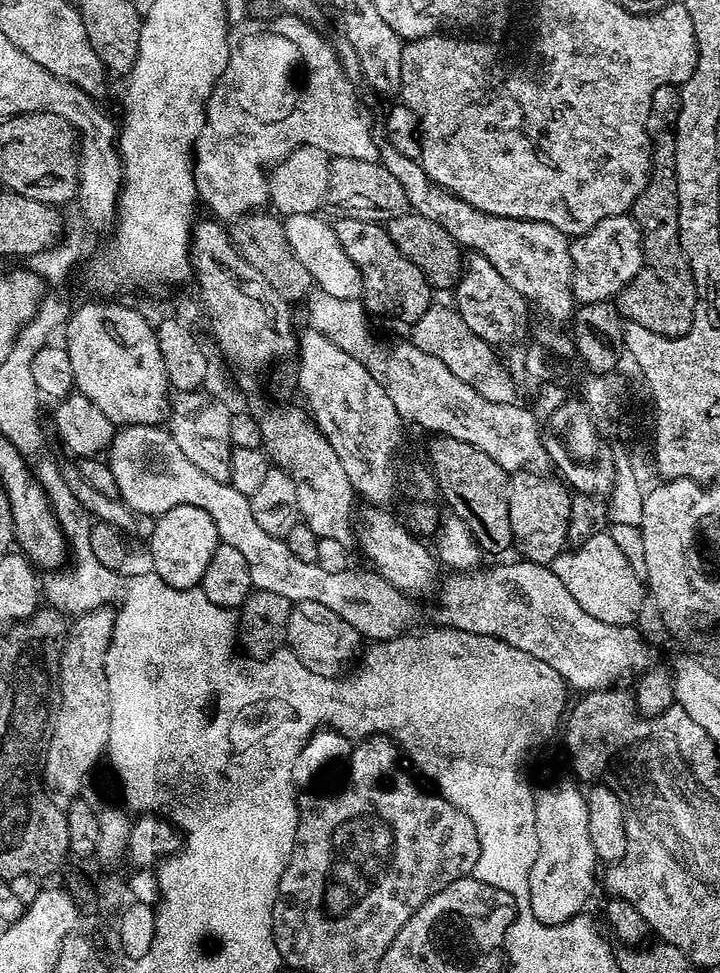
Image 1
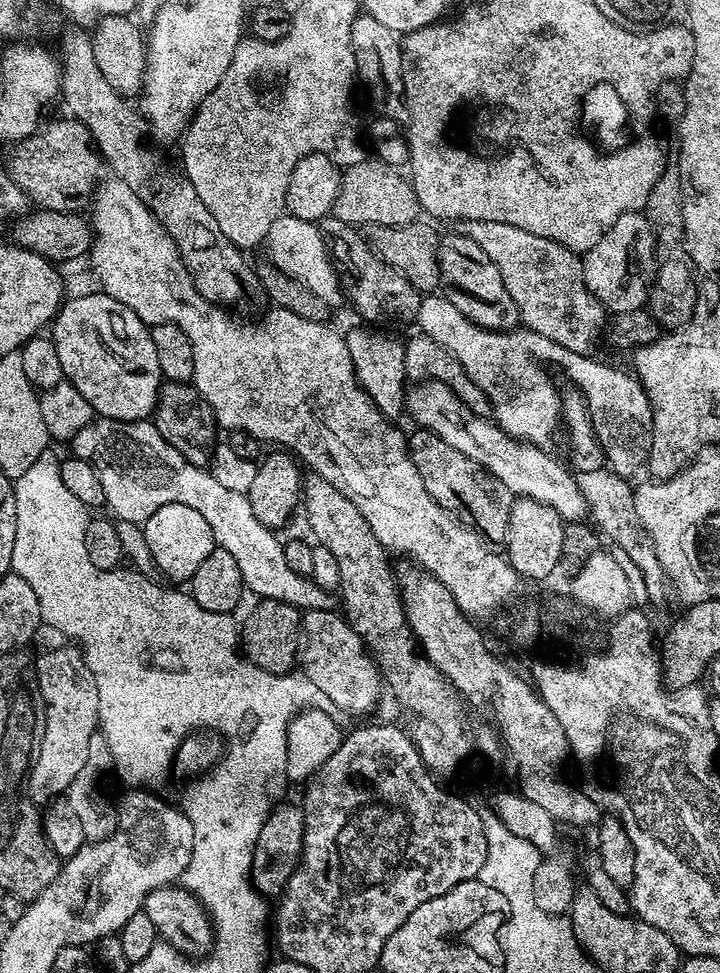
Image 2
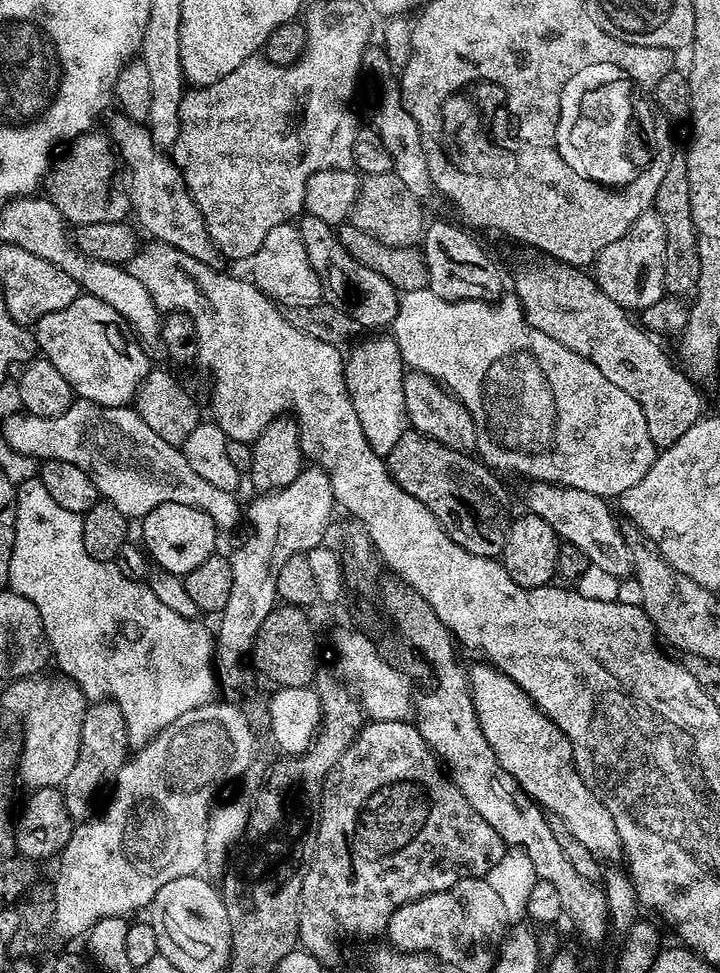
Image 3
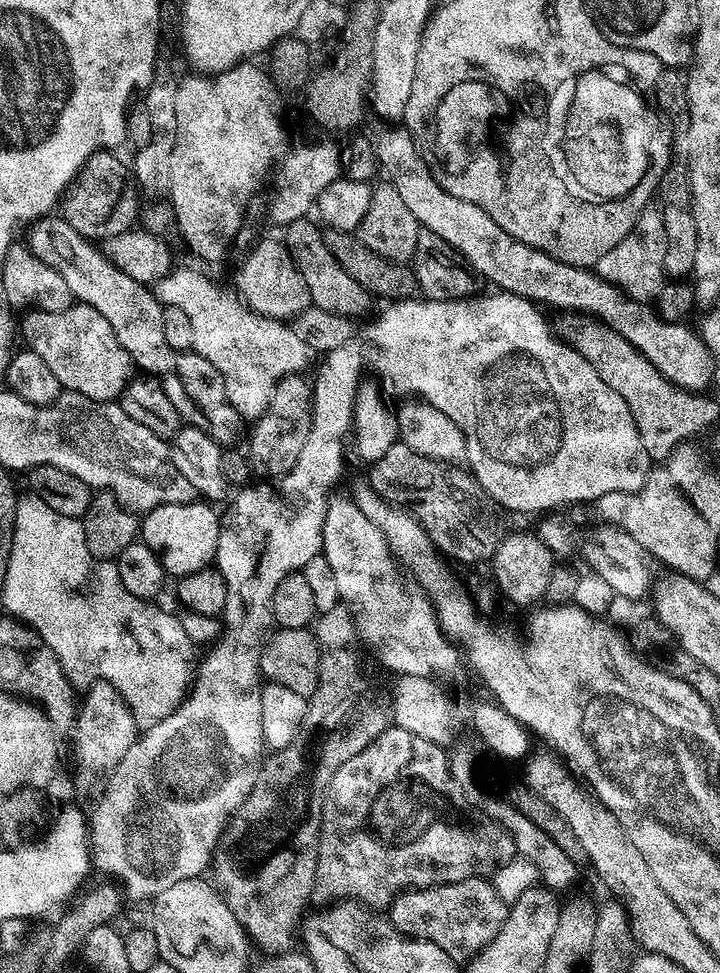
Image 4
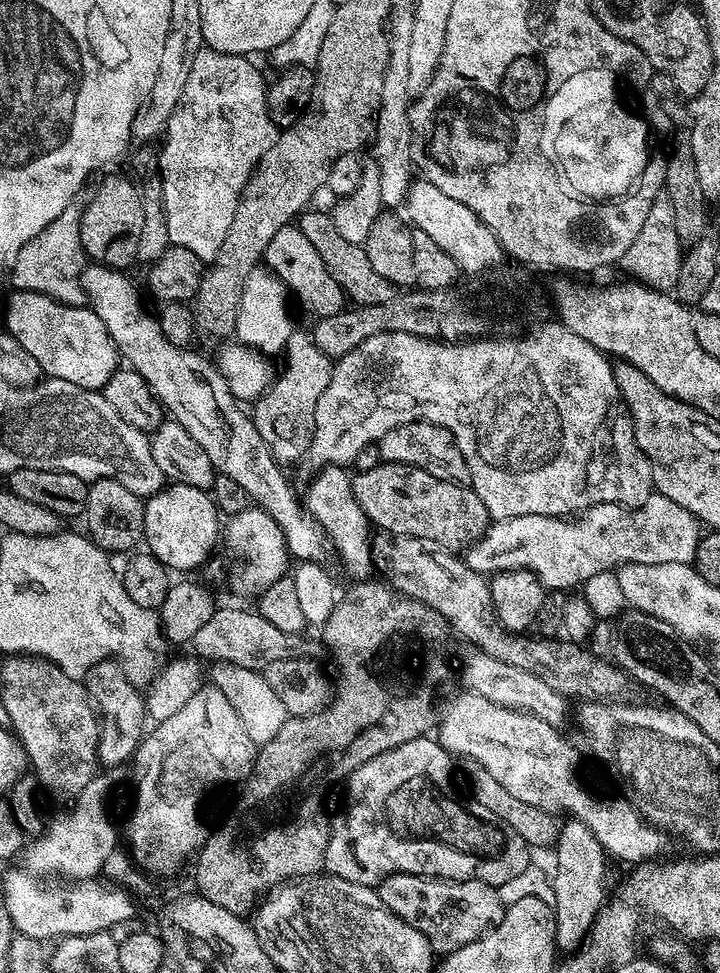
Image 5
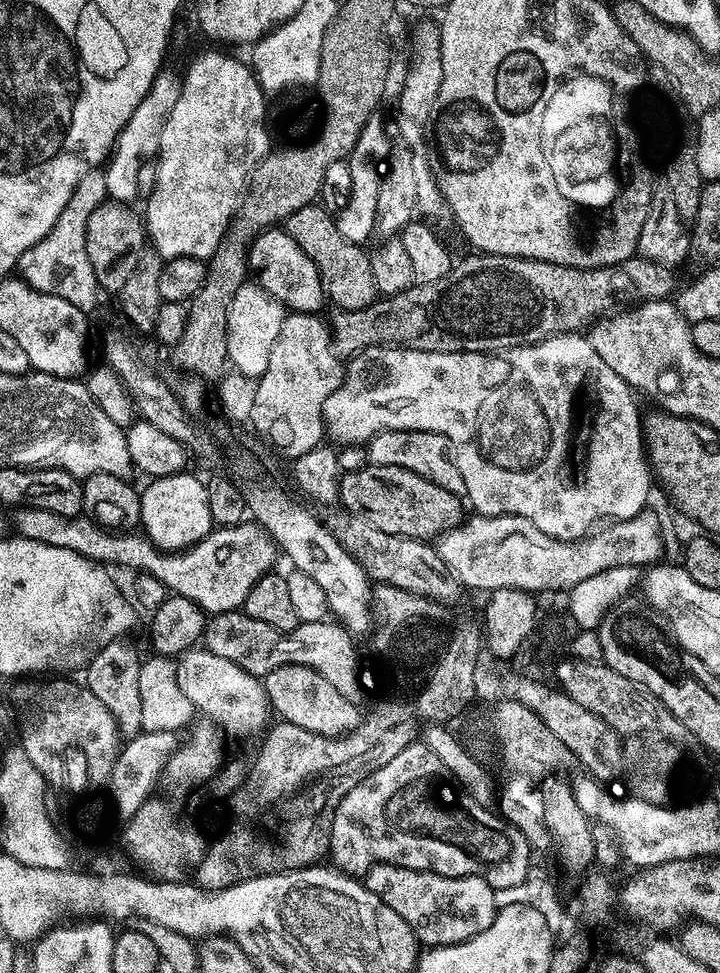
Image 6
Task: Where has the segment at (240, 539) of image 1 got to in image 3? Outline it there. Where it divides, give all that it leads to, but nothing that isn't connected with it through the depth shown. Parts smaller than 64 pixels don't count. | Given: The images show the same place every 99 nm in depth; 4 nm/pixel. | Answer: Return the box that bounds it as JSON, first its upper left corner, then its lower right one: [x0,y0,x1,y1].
[6,399,242,529]

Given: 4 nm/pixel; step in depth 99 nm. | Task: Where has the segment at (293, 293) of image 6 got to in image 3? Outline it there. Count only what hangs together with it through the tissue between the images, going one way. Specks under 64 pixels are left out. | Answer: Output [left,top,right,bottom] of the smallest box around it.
[298,215,401,329]

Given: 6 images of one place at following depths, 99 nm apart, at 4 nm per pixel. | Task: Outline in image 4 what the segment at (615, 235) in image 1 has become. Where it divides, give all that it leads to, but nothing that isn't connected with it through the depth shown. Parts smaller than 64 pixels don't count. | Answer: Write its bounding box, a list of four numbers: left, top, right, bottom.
[594,206,668,302]

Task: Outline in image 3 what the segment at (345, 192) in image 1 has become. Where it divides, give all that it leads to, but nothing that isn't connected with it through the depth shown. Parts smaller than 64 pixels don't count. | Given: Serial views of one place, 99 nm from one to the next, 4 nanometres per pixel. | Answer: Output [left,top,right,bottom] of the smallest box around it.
[350,172,426,248]

